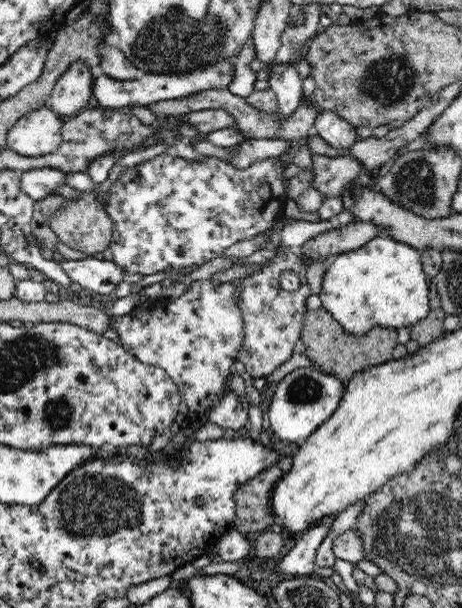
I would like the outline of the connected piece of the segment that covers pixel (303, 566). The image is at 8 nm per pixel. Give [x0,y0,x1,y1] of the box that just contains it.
[278,516,335,577]

